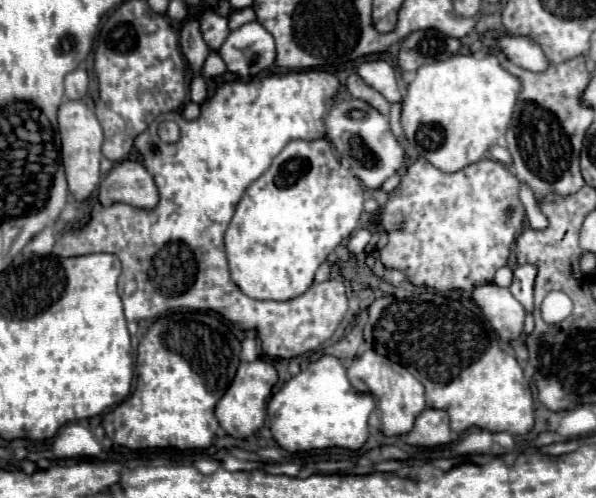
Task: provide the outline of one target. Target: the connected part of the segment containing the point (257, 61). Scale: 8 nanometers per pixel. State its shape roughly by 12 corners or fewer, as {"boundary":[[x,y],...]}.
{"boundary":[[253,21],[231,31],[219,55],[253,79],[275,63],[275,41]]}

